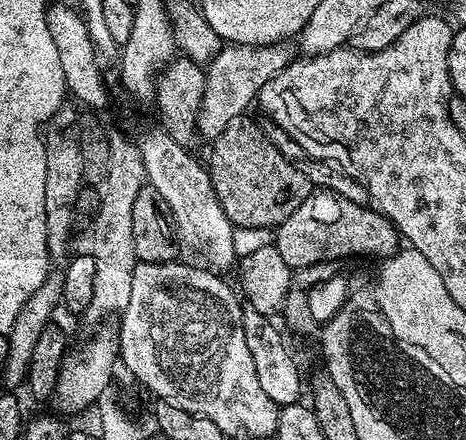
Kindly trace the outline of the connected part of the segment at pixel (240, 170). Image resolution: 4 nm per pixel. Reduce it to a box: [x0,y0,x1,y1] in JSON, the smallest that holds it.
[209,116,313,228]

